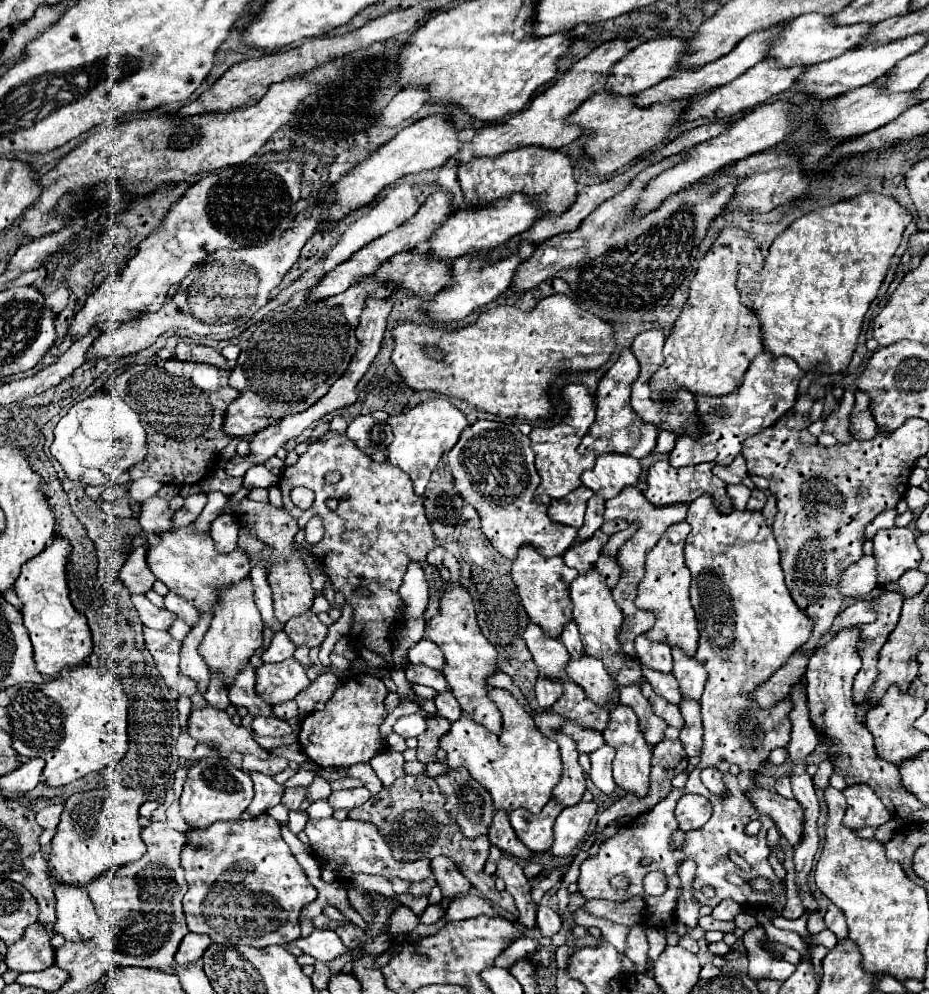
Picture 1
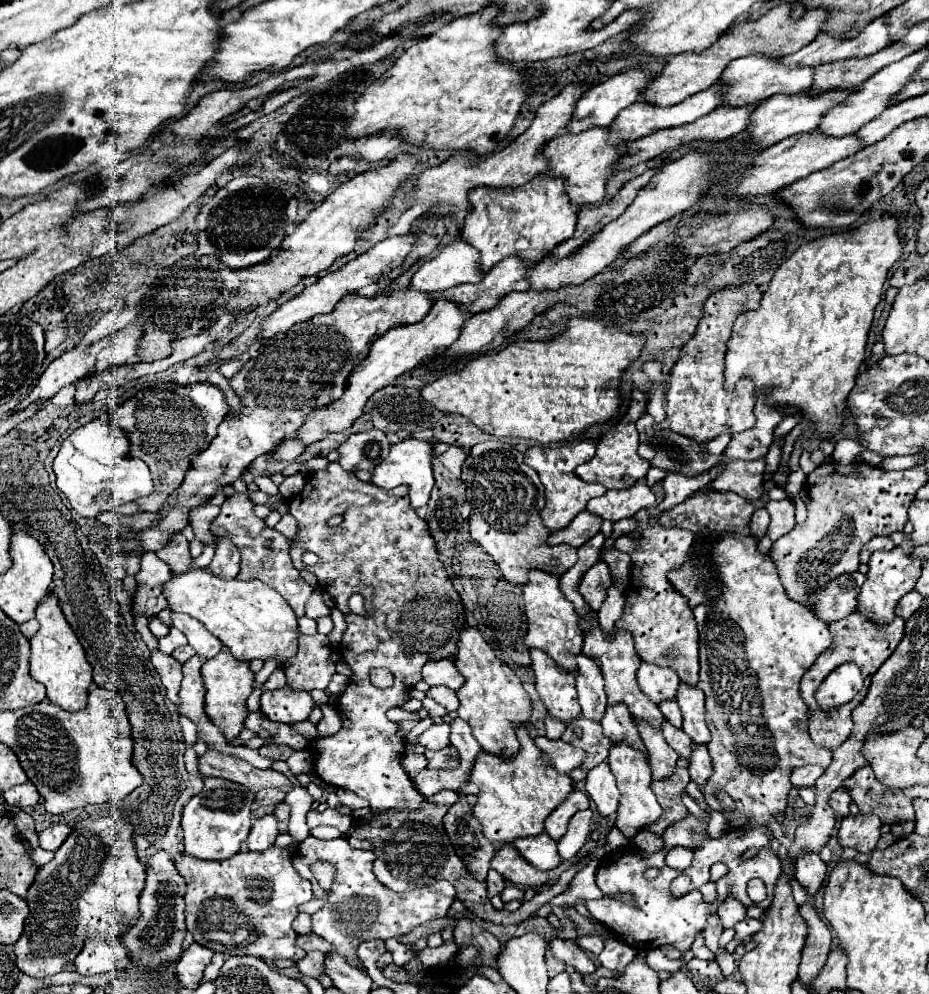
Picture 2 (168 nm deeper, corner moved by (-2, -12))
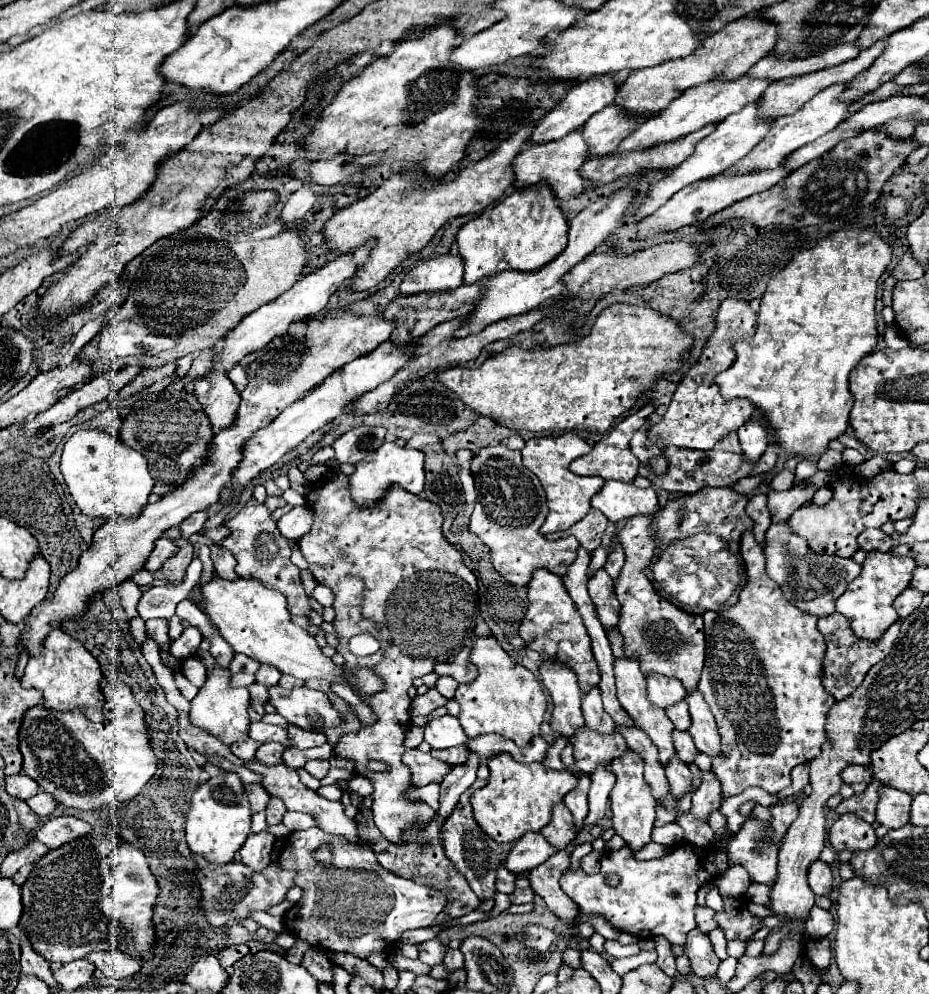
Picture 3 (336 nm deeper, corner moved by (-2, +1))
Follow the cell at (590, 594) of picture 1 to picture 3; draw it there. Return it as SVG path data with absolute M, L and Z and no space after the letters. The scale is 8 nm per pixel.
M633 654L633 656L621 656L615 660L615 686L617 686L617 700L621 702L621 706L627 710L627 714L633 718L633 722L637 726L643 726L643 732L647 732L647 736L653 740L653 744L659 748L659 760L661 764L665 764L673 754L675 754L675 748L673 748L673 738L671 738L671 732L673 732L673 726L671 726L671 720L667 718L665 710L659 710L655 704L651 704L647 700L647 692L645 692L645 676L641 674L639 670L639 656Z

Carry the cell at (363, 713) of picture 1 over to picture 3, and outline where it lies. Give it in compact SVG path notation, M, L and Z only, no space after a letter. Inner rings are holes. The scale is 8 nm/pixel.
M335 470L331 472L327 482L311 484L309 492L305 494L307 504L313 510L313 526L307 536L299 540L299 550L309 562L309 570L319 584L325 584L335 594L335 632L339 638L337 652L345 658L345 678L351 680L355 668L371 668L385 684L381 692L375 694L357 694L365 704L371 706L377 720L371 726L361 726L357 732L343 734L333 748L333 754L355 764L355 772L365 776L373 784L373 820L381 834L391 842L401 842L401 830L413 824L427 824L435 816L435 810L425 802L409 800L405 796L407 790L417 786L411 784L411 770L401 762L401 754L405 750L403 740L411 726L409 718L409 704L411 698L407 690L413 684L413 678L425 676L433 672L435 660L447 660L451 654L457 654L471 638L475 628L477 610L477 578L475 574L463 564L461 554L449 544L441 532L443 516L437 504L407 494L401 486L391 486L385 496L375 506L357 506L349 494L349 476ZM357 634L371 634L379 640L381 650L373 656L359 658L349 652L347 642ZM369 762L381 762L387 766L383 772L369 770Z

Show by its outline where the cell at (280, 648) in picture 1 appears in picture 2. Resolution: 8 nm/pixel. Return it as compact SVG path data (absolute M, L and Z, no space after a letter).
M275 669L273 673L271 673L271 677L267 679L267 683L261 687L261 691L273 691L273 689L277 689L277 687L285 687L285 671L283 669Z

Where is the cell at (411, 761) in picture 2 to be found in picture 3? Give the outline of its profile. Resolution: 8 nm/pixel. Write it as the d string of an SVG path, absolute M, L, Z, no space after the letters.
M409 748L403 754L403 762L411 768L411 782L415 786L425 786L431 782L441 782L443 774L447 774L449 764L433 758L431 754L425 754L417 748Z

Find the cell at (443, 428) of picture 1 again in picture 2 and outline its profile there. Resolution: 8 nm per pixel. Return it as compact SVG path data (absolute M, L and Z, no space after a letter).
M407 439L391 447L387 459L379 463L379 467L373 469L371 483L381 487L381 489L393 489L395 485L407 485L409 487L409 499L411 507L419 509L427 505L429 493L433 489L433 469L431 469L431 455L433 455L433 445L429 441L421 439Z

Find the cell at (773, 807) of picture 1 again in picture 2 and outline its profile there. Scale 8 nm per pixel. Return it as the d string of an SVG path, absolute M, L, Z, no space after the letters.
M803 853L795 863L795 879L799 885L815 895L827 877L827 865L821 861L817 853Z

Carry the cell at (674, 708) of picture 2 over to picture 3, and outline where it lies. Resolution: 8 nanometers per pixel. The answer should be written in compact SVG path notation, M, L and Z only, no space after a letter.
M683 700L681 702L675 702L675 706L667 706L665 712L667 712L667 716L671 718L671 722L675 724L677 730L687 730L691 726L687 704Z

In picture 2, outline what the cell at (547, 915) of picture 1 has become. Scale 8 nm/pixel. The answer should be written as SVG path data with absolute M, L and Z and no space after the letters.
M553 939L551 941L551 949L555 953L557 959L561 959L567 965L573 965L581 975L591 975L595 973L595 965L593 961L587 957L585 951L581 951L575 943L571 941L561 941L561 939Z

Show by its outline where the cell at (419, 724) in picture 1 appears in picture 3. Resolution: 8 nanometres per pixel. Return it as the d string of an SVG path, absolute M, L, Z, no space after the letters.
M439 716L425 724L425 742L431 744L431 748L451 748L451 746L463 746L467 742L467 734L463 726L459 724L459 718L455 716Z

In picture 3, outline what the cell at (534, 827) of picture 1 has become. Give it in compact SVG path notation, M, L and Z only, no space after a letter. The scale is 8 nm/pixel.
M527 832L513 844L505 860L505 868L515 874L529 872L531 868L539 866L543 860L557 852L559 850L553 844L549 844L541 832Z

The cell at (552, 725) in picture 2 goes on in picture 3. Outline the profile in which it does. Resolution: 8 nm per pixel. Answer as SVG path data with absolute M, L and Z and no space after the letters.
M559 742L551 744L551 748L547 752L547 758L545 758L545 764L551 766L551 768L555 768L555 770L563 770L565 766L561 762L561 750L563 750L563 744L559 744Z

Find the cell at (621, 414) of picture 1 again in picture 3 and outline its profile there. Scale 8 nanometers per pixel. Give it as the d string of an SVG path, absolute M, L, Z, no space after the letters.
M645 404L639 412L627 416L623 422L619 422L615 428L611 428L599 442L595 442L593 450L577 460L571 462L571 472L579 474L579 476L601 476L603 480L621 480L621 482L631 482L637 476L637 468L639 468L639 460L633 456L631 448L629 448L629 440L633 438L633 434L643 426L645 418L649 414L653 414L653 406Z

